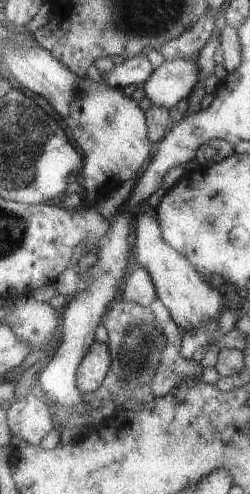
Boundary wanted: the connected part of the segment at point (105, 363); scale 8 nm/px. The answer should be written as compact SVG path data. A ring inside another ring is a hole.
M95 341L79 365L76 379L80 391L91 396L103 386L112 368L112 354L105 343Z

